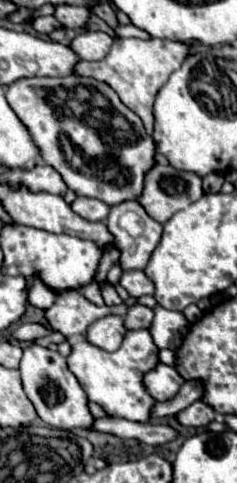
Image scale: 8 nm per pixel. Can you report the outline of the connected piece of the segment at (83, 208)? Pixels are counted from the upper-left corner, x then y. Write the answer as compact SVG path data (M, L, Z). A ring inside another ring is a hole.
M76 198L76 200L70 204L70 208L72 208L78 216L82 216L84 220L92 220L92 222L104 220L104 218L108 216L108 212L110 212L110 208L104 206L104 202L96 202L96 200L92 200L92 198Z

